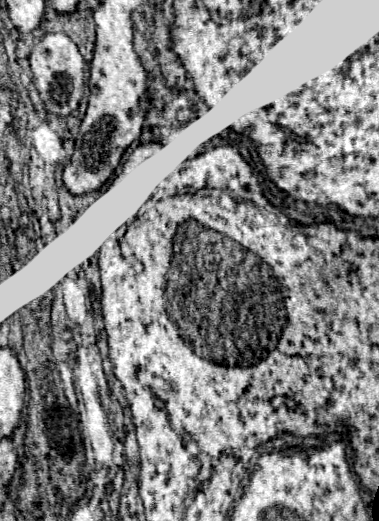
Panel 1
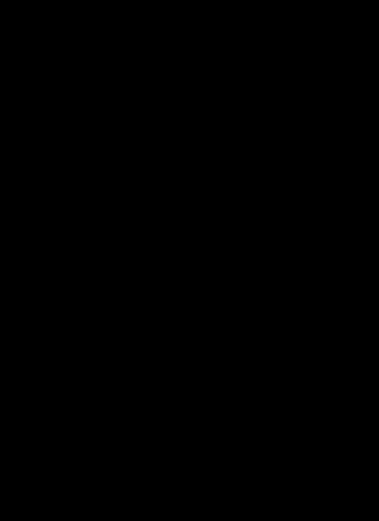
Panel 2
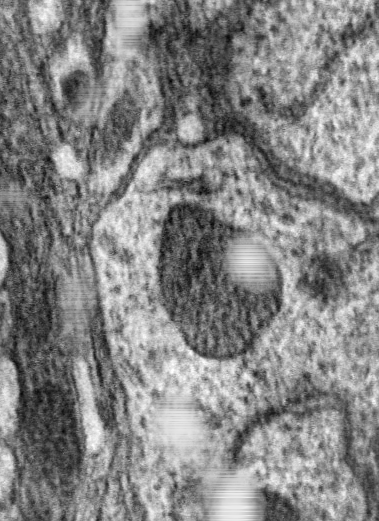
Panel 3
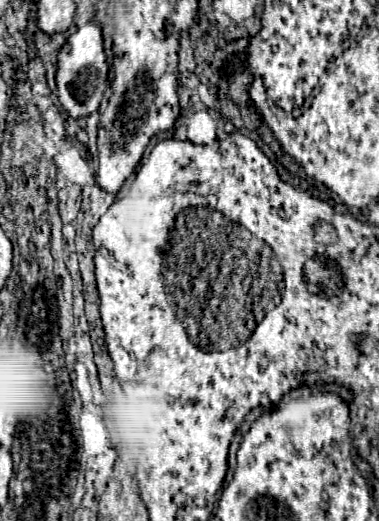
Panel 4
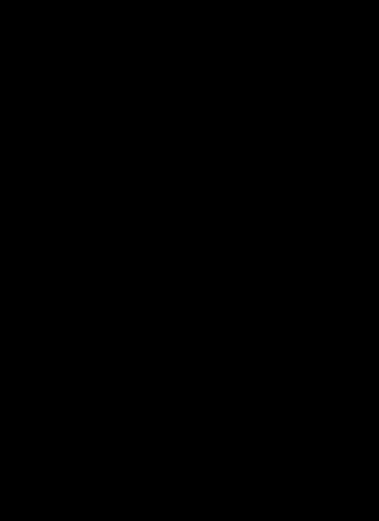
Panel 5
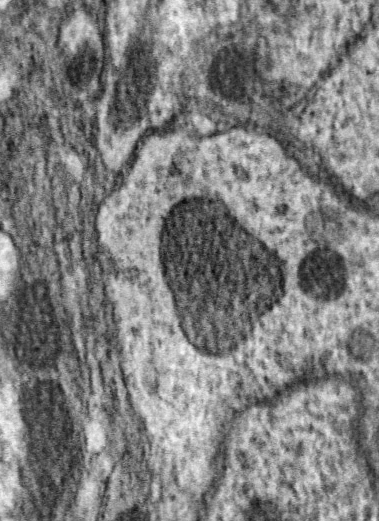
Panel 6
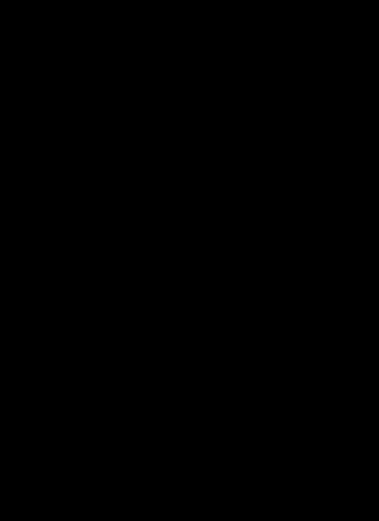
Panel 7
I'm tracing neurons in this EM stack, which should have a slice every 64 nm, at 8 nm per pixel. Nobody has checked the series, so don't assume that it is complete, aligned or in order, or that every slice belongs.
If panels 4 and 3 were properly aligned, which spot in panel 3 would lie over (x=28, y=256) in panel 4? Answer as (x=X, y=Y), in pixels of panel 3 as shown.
(x=28, y=257)

